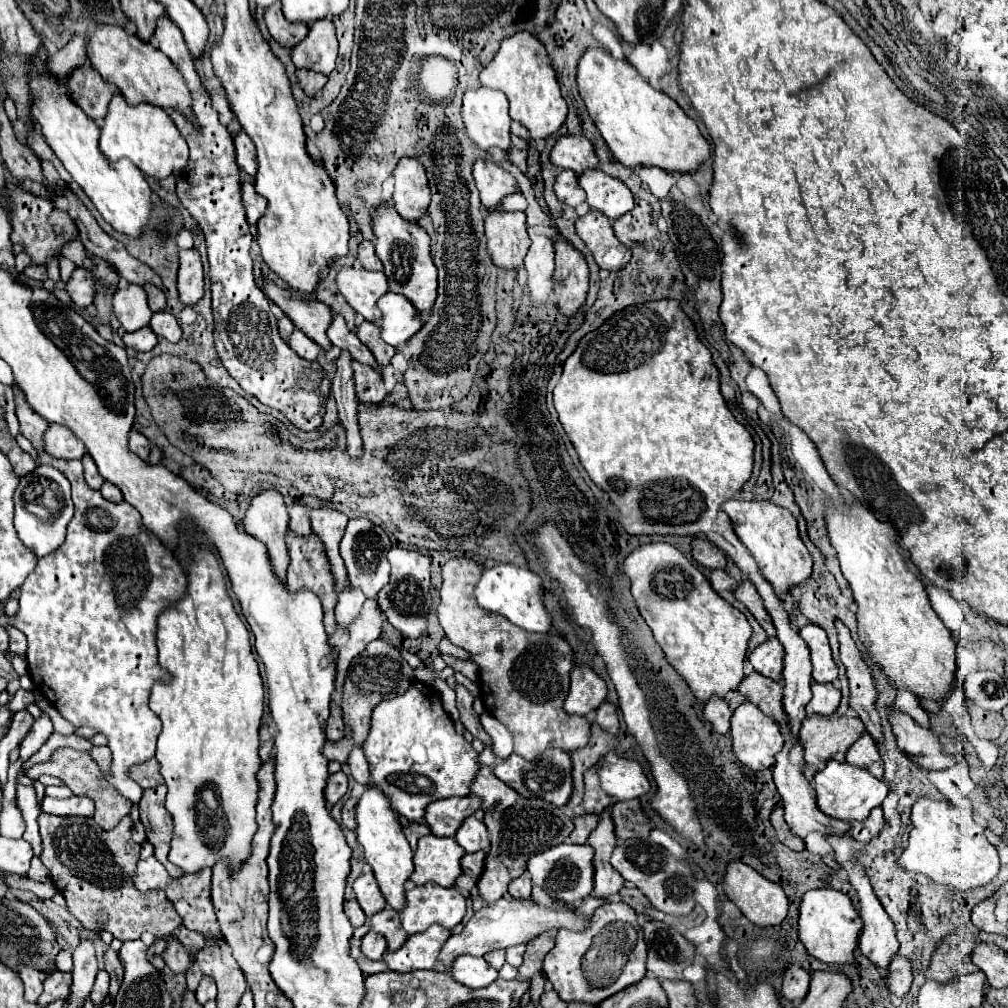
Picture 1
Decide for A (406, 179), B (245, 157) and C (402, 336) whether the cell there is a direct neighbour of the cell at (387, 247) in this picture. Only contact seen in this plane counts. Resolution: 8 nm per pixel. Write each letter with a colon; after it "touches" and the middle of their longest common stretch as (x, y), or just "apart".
A: touches (400, 214)
B: apart
C: touches (409, 300)

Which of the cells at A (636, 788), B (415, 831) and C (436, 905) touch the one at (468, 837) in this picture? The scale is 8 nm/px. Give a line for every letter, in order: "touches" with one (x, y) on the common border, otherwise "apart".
A: apart
B: apart
C: apart

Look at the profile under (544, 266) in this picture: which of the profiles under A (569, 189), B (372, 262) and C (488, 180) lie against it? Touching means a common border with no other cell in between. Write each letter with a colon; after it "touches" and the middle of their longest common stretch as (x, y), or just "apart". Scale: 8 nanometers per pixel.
A: apart
B: apart
C: apart

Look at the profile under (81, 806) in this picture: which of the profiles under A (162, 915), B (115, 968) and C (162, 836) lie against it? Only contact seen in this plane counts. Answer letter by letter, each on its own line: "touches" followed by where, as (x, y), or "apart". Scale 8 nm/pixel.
A: touches (66, 815)
B: apart
C: apart

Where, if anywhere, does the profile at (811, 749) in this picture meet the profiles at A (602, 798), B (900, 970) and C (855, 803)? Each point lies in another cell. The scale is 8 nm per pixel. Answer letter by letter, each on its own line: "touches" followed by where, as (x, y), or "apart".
A: apart
B: apart
C: touches (827, 762)

